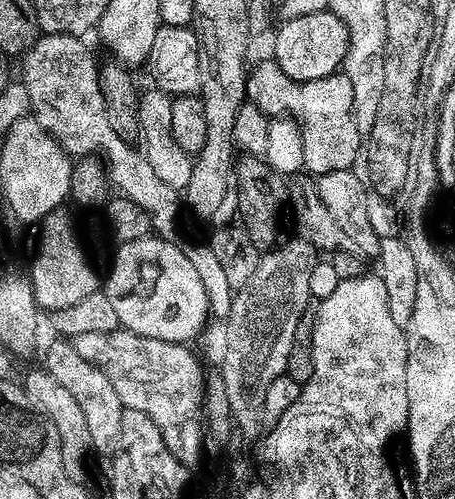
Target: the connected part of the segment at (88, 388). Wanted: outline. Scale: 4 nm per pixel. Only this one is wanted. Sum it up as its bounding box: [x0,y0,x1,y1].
[43,341,125,456]

